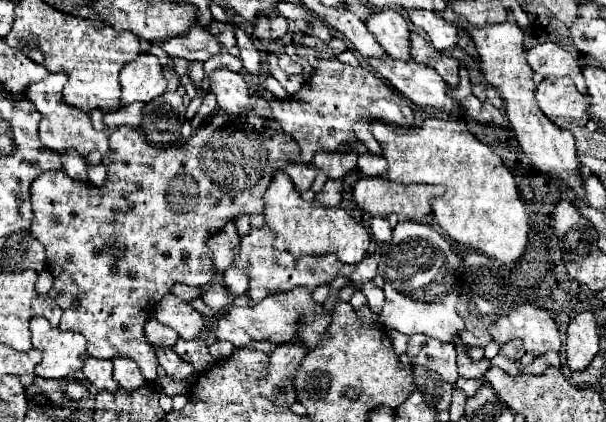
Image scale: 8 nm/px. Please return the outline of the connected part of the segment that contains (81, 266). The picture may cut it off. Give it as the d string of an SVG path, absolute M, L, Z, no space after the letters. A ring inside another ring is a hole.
M207 119L181 147L159 149L147 143L140 128L123 126L109 137L109 145L115 153L113 163L107 167L105 185L95 187L91 183L71 181L63 171L43 173L31 185L35 213L31 235L45 245L47 267L55 277L49 295L63 309L59 329L81 333L89 343L87 353L91 357L129 357L137 361L143 377L153 383L159 363L144 331L153 305L157 305L175 283L199 287L213 283L217 273L207 241L235 217L263 213L263 193L279 171L279 165L293 165L291 157L285 159L285 153L281 153L281 157L269 153L273 159L263 163L263 137L261 131L231 129L231 125L223 125L223 121Z

